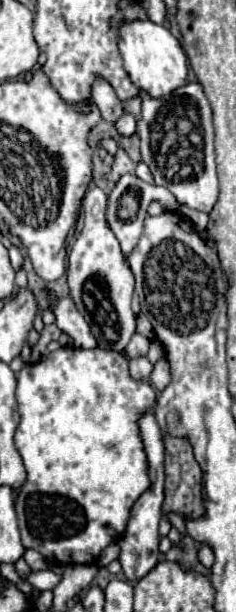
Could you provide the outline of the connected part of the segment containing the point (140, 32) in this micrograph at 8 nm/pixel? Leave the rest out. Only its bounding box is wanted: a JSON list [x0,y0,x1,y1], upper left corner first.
[120,21,188,99]

